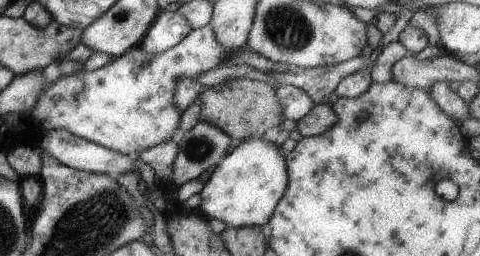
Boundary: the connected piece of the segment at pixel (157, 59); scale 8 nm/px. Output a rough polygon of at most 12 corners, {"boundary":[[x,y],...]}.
{"boundary":[[211,25],[148,54],[60,74],[37,129],[137,156],[183,114],[178,78],[224,66]]}

